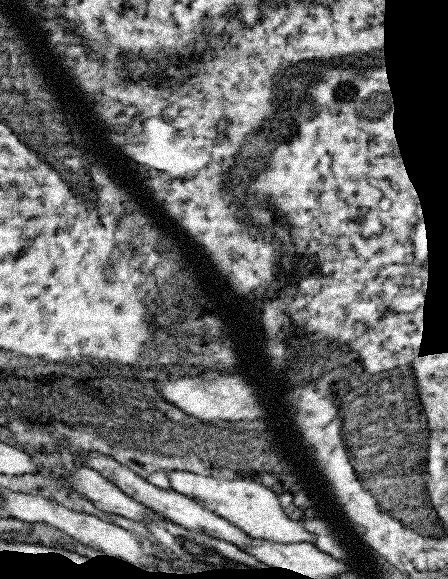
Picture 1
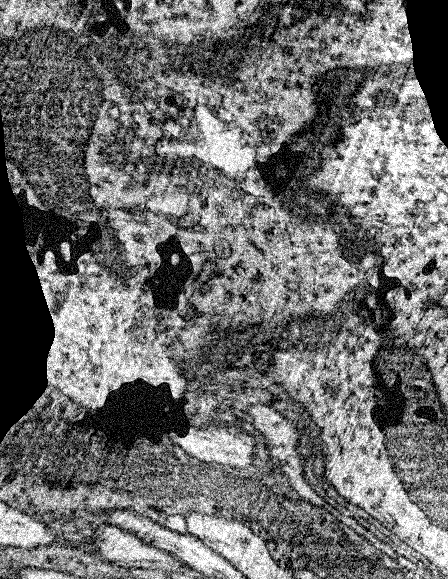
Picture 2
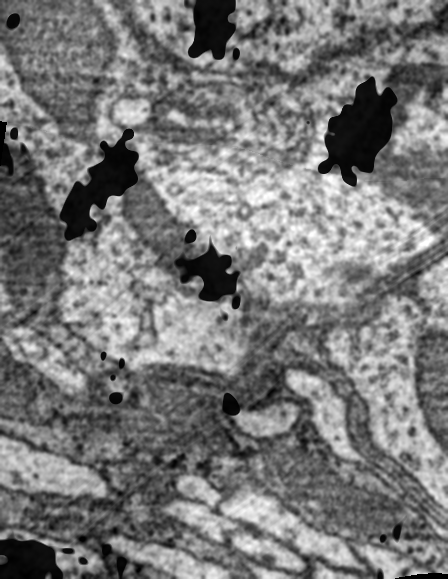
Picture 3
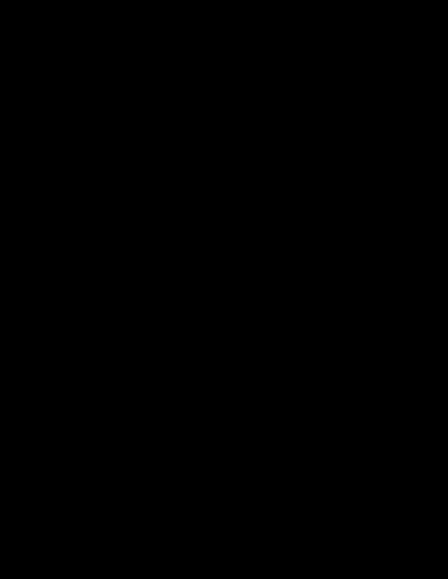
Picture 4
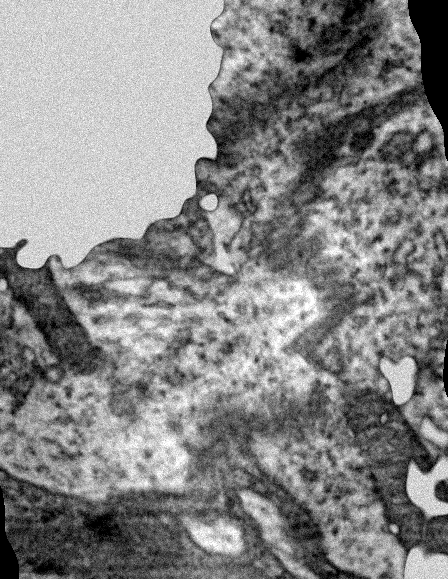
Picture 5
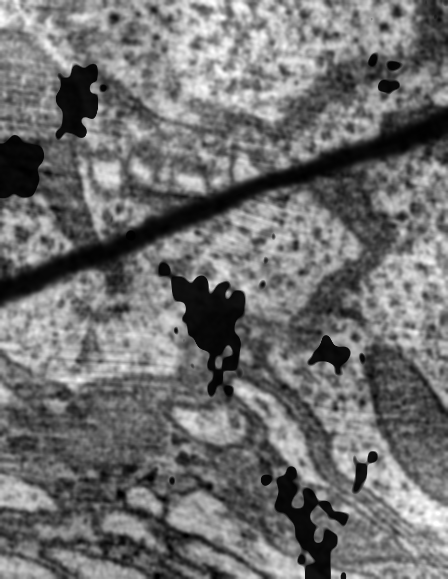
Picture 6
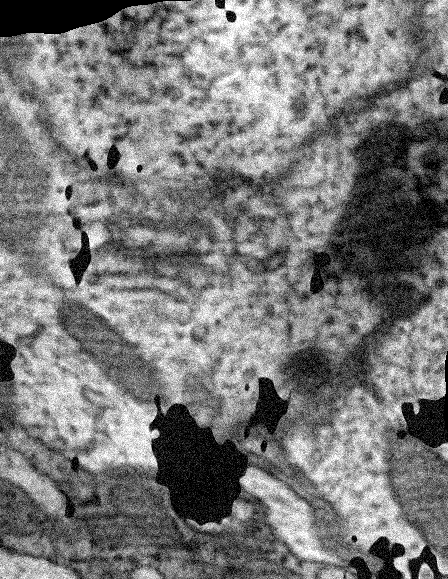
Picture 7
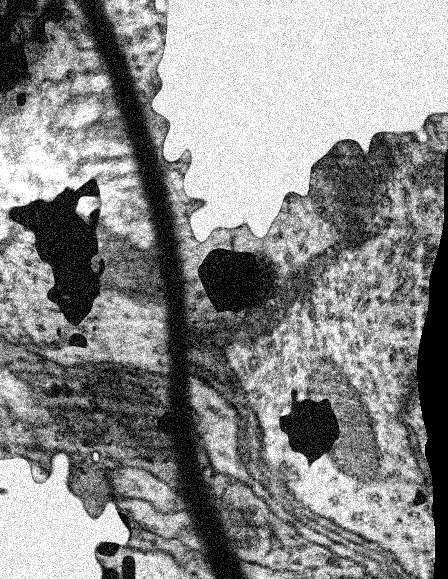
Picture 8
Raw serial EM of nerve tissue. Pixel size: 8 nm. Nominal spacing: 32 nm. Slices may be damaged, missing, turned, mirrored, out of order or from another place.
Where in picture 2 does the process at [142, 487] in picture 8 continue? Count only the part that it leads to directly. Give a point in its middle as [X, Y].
[177, 523]

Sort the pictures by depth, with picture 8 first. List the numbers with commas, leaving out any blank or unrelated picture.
8, 7, 3, 6, 5, 2, 1

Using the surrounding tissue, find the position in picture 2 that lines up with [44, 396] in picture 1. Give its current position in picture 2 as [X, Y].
[70, 456]

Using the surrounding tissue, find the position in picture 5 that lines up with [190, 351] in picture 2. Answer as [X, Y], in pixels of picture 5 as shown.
[184, 416]

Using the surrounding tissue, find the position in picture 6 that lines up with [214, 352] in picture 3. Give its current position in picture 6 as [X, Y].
[158, 359]

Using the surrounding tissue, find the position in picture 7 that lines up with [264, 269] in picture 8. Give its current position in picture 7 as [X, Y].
[318, 357]

